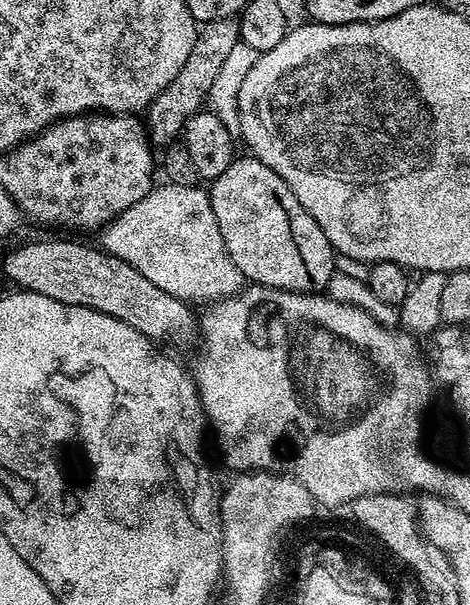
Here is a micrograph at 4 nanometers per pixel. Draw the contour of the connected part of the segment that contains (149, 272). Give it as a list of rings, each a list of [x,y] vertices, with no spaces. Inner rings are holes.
[[[167,182],[153,187],[134,206],[130,206],[111,224],[107,225],[99,233],[99,247],[112,256],[125,260],[134,270],[138,270],[154,286],[166,290],[174,298],[185,302],[192,300],[204,300],[203,302],[215,302],[233,295],[237,290],[245,287],[244,275],[238,270],[238,266],[230,258],[226,246],[222,242],[222,234],[218,230],[218,222],[214,218],[212,203],[208,201],[208,192],[203,187],[178,186]]]

